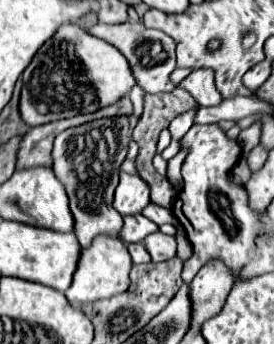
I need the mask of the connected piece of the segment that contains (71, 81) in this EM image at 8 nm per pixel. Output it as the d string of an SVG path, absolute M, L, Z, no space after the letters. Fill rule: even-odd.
M67 23L67 25L59 27L59 31L35 53L33 61L29 63L29 67L25 69L21 79L23 79L23 89L21 89L19 109L21 109L23 121L31 127L51 123L57 119L75 117L81 113L91 113L101 107L113 105L135 85L127 59L111 43L107 43L99 37L93 37L89 31L85 31L83 27L79 27L75 23Z

